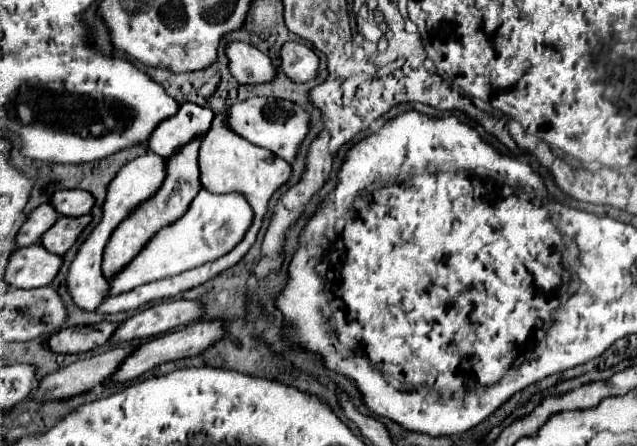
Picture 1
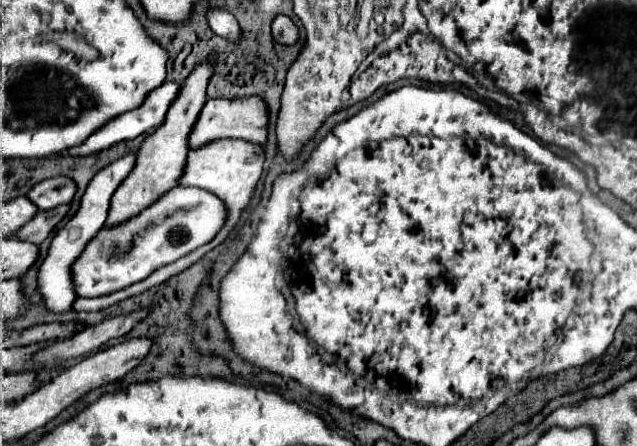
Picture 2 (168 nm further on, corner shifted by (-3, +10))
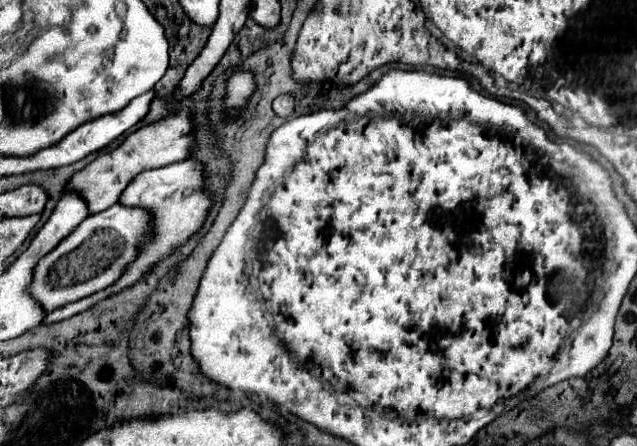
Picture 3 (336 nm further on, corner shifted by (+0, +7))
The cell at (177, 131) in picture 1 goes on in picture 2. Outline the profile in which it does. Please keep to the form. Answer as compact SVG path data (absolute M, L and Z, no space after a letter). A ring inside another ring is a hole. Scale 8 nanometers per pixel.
M162 83L158 89L154 89L146 99L144 103L138 107L138 109L132 109L132 111L126 111L118 117L114 117L112 121L108 121L106 125L102 125L102 129L98 129L96 133L92 133L84 143L72 147L72 149L66 149L64 153L58 153L62 157L86 157L86 155L92 155L92 153L100 153L120 141L126 141L126 139L134 139L142 133L152 133L154 131L154 125L158 125L158 121L162 121L162 117L166 115L166 109L170 107L170 101L174 101L174 93L178 93L178 83Z

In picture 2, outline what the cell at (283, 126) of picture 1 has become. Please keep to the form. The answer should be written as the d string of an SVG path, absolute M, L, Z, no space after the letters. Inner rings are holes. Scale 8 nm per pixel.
M262 97L208 99L188 135L188 147L200 149L202 145L216 141L216 139L242 139L242 141L250 141L250 143L264 143L266 125L268 125L268 113L266 113L266 105L264 105Z

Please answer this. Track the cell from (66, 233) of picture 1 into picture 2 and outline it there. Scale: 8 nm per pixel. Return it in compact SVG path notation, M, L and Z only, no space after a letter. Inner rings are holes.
M60 205L60 207L54 207L50 211L40 211L26 225L22 225L22 229L16 231L16 239L40 245L48 237L48 233L56 227L56 223L62 221L62 217L66 213L68 213L68 205Z

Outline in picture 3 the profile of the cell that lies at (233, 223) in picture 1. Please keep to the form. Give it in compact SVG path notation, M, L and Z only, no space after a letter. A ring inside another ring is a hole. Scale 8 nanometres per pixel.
M113 204L105 212L91 214L37 264L31 294L47 312L81 300L83 296L91 296L91 292L99 292L115 284L127 266L135 262L139 250L153 242L153 238L155 214L147 208L127 208L125 204Z

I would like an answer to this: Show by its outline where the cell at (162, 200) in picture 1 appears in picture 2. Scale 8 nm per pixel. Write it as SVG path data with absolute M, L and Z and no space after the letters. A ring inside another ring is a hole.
M206 59L194 67L190 77L184 79L176 99L172 101L164 117L164 123L144 139L144 143L140 145L136 153L134 169L112 195L106 225L114 225L114 221L124 221L126 217L132 217L134 213L140 213L140 209L146 209L146 205L150 205L154 197L160 197L164 191L178 185L178 173L182 173L186 155L190 151L186 149L186 133L190 133L190 125L194 123L194 117L198 117L198 109L202 109L202 105L206 103L206 87L212 75L214 75L214 61Z

